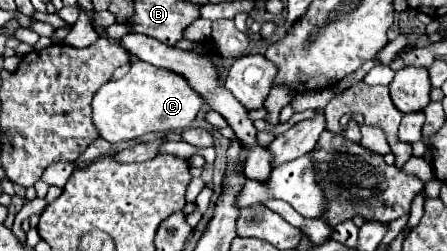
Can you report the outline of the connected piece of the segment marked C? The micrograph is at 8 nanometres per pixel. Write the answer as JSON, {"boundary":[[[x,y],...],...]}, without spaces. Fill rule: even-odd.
{"boundary":[[[135,60],[123,78],[107,82],[93,96],[93,124],[97,126],[101,138],[111,144],[137,140],[149,132],[171,132],[187,128],[195,120],[203,102],[203,96],[197,94],[177,72]]]}

